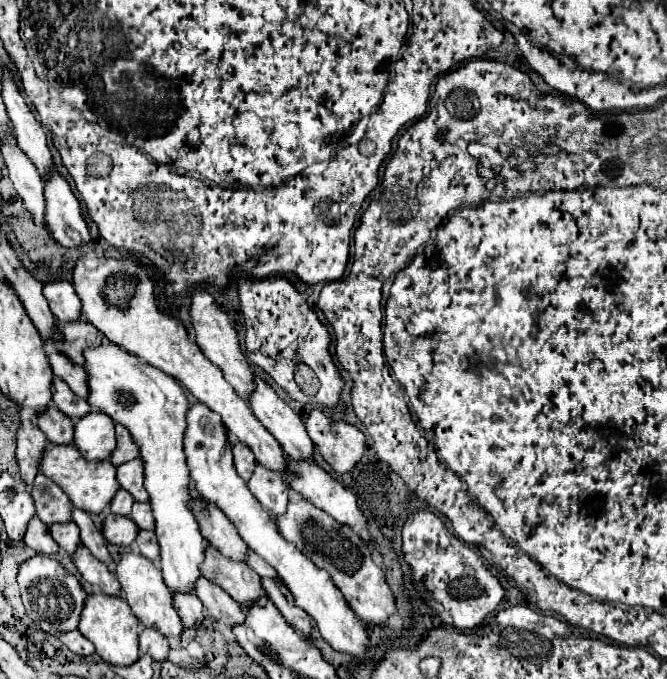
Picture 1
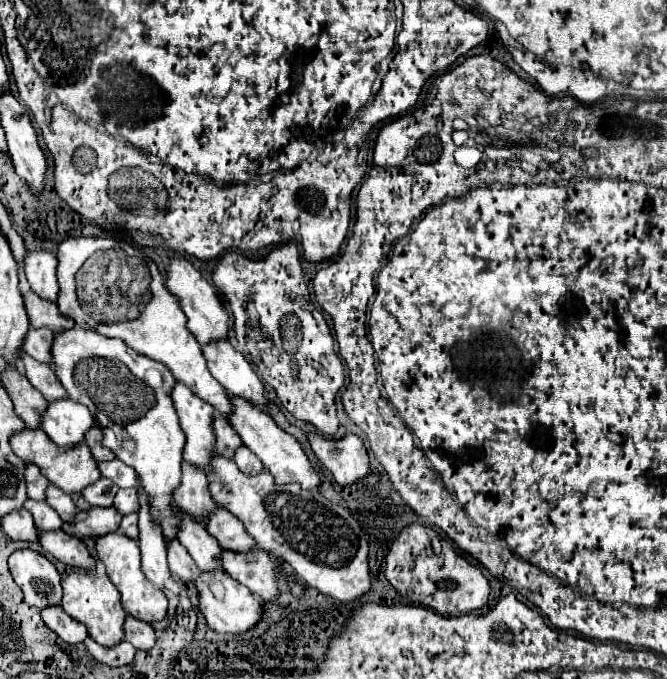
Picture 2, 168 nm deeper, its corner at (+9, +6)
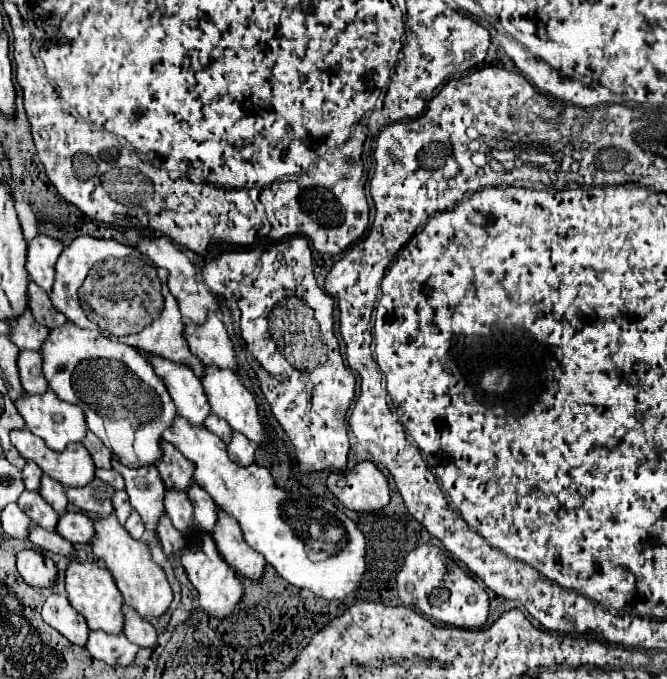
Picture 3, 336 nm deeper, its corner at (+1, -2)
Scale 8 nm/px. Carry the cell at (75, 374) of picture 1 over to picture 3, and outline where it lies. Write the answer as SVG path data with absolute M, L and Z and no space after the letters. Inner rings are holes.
M27 310L19 320L11 322L11 342L21 350L41 350L49 330L41 324L35 324L31 312Z

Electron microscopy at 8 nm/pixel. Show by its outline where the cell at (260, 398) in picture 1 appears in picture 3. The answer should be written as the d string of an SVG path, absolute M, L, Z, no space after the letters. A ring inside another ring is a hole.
M217 314L209 316L203 328L199 328L197 324L187 324L185 338L189 342L191 352L199 356L205 366L217 366L223 370L227 368L231 372L239 372L237 352Z

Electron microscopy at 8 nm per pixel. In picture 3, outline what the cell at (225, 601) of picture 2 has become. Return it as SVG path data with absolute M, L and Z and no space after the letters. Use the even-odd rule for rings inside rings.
M203 532L203 544L191 544L183 550L181 556L181 564L185 566L185 572L191 580L191 584L197 588L199 592L199 604L201 608L217 620L225 620L233 614L233 610L241 604L243 600L243 584L237 578L235 570L219 556L219 552L215 552L215 542L211 540L211 534Z

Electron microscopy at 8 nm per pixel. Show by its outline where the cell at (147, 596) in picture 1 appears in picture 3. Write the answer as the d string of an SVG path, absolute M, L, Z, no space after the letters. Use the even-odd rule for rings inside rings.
M115 516L95 520L95 530L97 530L95 542L91 542L93 554L101 558L105 566L111 570L125 604L143 618L161 618L173 602L173 592L163 568L153 562L149 546L141 540L131 538L131 534L119 524L119 520L115 520Z

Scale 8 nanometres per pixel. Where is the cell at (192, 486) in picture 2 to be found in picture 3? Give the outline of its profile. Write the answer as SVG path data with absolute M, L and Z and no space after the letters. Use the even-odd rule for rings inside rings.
M169 442L163 444L163 460L159 460L157 468L169 490L177 490L185 494L191 490L195 464L187 460L173 444Z

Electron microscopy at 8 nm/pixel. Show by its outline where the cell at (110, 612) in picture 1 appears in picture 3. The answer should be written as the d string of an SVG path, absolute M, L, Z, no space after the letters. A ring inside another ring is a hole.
M71 562L65 576L65 590L71 606L87 620L91 630L103 630L107 634L123 634L123 596L109 570L89 562Z

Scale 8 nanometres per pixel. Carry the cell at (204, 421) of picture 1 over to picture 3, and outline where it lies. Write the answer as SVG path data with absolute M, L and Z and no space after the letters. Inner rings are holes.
M149 356L149 360L155 364L155 372L163 376L167 390L171 392L171 398L177 406L177 414L183 416L191 426L203 428L211 408L201 380L191 372L191 368L183 364L171 364L161 356Z

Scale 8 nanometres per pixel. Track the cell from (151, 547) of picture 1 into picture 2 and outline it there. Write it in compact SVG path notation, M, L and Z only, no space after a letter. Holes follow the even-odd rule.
M127 514L127 516L123 516L123 520L121 520L121 524L119 524L119 532L121 534L125 534L125 536L129 536L129 538L133 538L133 540L137 540L137 516L135 514Z

